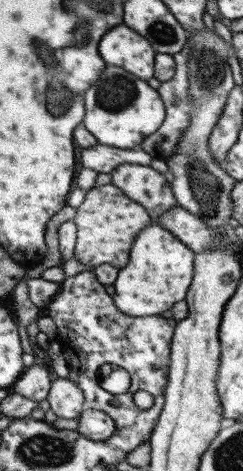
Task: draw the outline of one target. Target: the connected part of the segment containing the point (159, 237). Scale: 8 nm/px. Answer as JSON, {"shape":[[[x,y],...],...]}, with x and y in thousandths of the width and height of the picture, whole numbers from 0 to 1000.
{"shape":[[[663,478],[588,484],[539,527],[531,561],[490,573],[461,626],[473,650],[531,671],[638,671],[704,658],[720,641],[761,637],[770,611],[798,586],[802,537],[708,493]]]}

